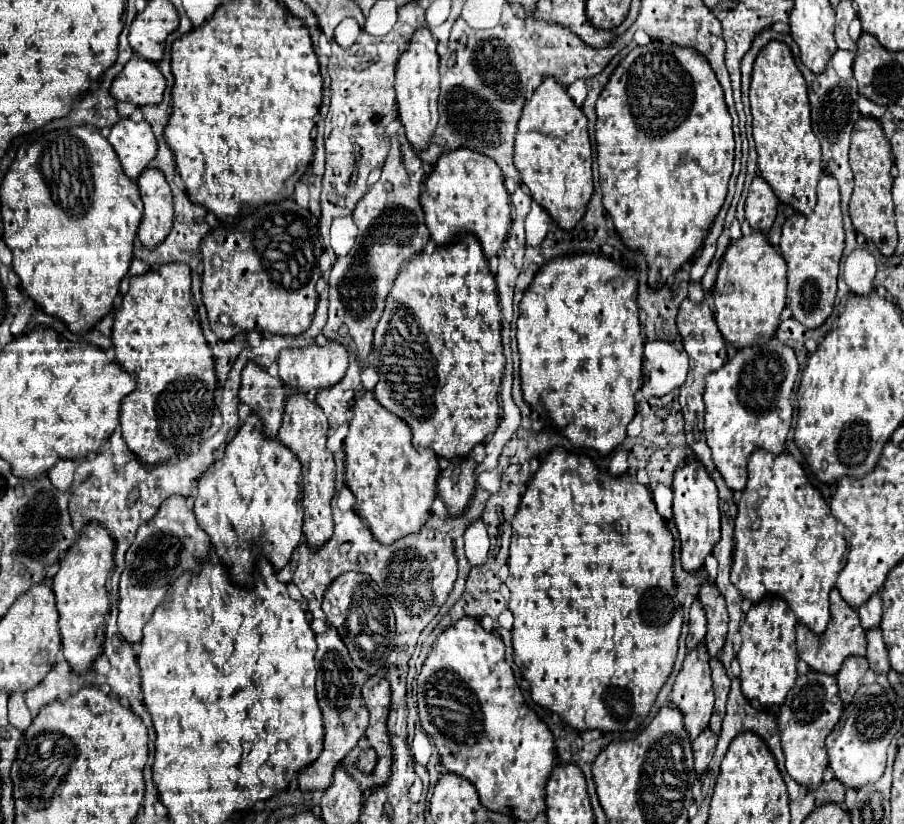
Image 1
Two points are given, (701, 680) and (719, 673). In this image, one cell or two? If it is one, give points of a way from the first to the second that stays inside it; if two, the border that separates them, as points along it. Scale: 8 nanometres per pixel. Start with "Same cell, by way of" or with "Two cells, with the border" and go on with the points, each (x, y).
Two cells, with the border (709, 725), (714, 710), (714, 688), (712, 681), (712, 672), (710, 669), (710, 659)

